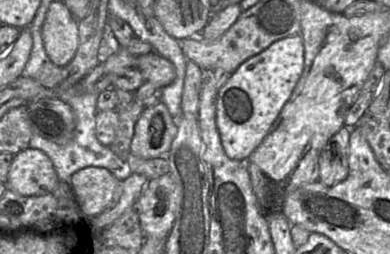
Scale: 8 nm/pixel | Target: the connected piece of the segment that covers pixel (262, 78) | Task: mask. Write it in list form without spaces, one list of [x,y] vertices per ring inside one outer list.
[[[300,34],[279,39],[252,56],[233,72],[218,90],[216,124],[226,155],[247,160],[267,136],[290,98],[304,69],[304,44]]]

